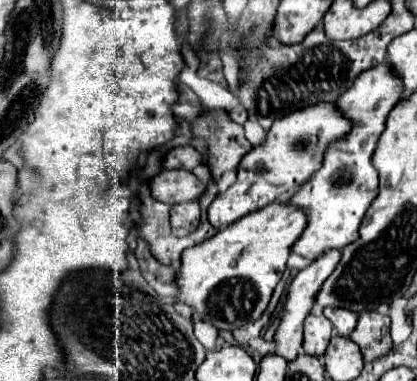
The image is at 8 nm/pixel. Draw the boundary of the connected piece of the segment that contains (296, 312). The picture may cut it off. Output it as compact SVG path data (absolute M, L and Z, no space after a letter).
M330 250L330 254L324 254L324 258L314 260L308 268L300 270L294 280L290 282L286 300L284 300L284 314L280 318L280 324L276 328L274 334L274 354L282 356L286 362L296 360L296 356L300 354L300 346L302 346L302 328L304 328L304 320L308 318L308 314L312 312L314 304L316 304L316 294L322 288L322 284L326 282L326 278L334 272L336 264L340 262L340 250Z

